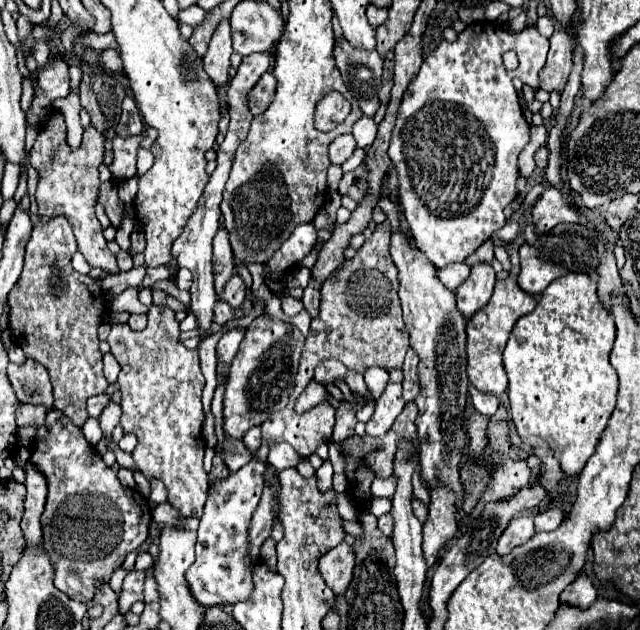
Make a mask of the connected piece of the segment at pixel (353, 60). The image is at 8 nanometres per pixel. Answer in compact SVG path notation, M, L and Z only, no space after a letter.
M346 40L334 48L336 66L342 72L344 82L350 82L350 92L358 100L360 110L366 116L374 116L380 108L378 90L382 78L382 58L376 50L366 52L350 46Z

